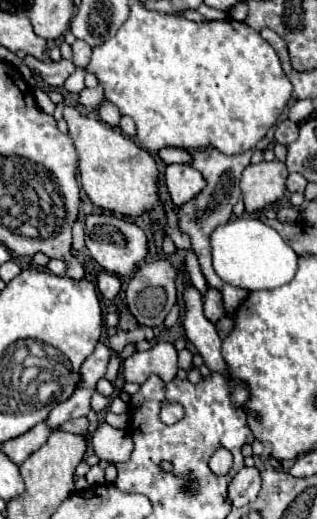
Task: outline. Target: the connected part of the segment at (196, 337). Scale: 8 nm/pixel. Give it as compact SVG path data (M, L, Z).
M191 286L183 294L185 298L185 334L187 340L197 348L197 352L203 356L205 366L211 372L221 372L227 376L227 366L221 358L221 338L215 330L215 326L203 316L203 302L201 294Z

